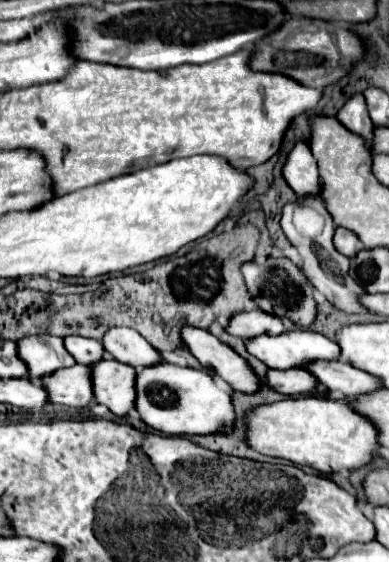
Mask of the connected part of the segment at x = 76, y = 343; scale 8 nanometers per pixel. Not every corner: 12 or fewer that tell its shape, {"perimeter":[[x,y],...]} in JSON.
{"perimeter":[[82,336],[64,338],[76,362],[92,366],[106,354],[98,340]]}

